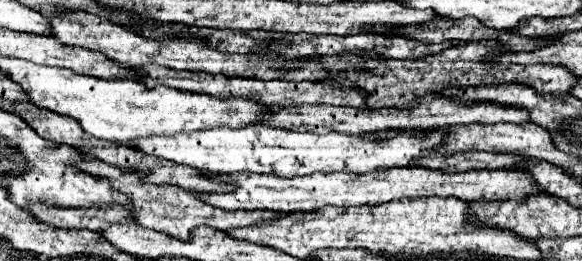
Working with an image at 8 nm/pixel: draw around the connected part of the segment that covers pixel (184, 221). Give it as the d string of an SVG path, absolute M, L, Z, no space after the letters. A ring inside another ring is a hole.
M84 157L86 161L78 163L78 169L96 175L96 177L106 177L110 185L122 193L126 193L132 199L130 211L134 213L134 219L138 225L146 229L154 229L160 233L166 233L170 237L190 241L190 233L194 227L200 225L210 225L214 229L236 229L236 227L250 227L250 225L260 225L262 221L274 221L274 217L280 217L284 213L274 213L274 211L224 211L212 205L206 205L206 201L200 201L198 193L186 191L176 185L154 185L154 183L142 183L142 173L128 173L118 167L106 165L94 157Z

